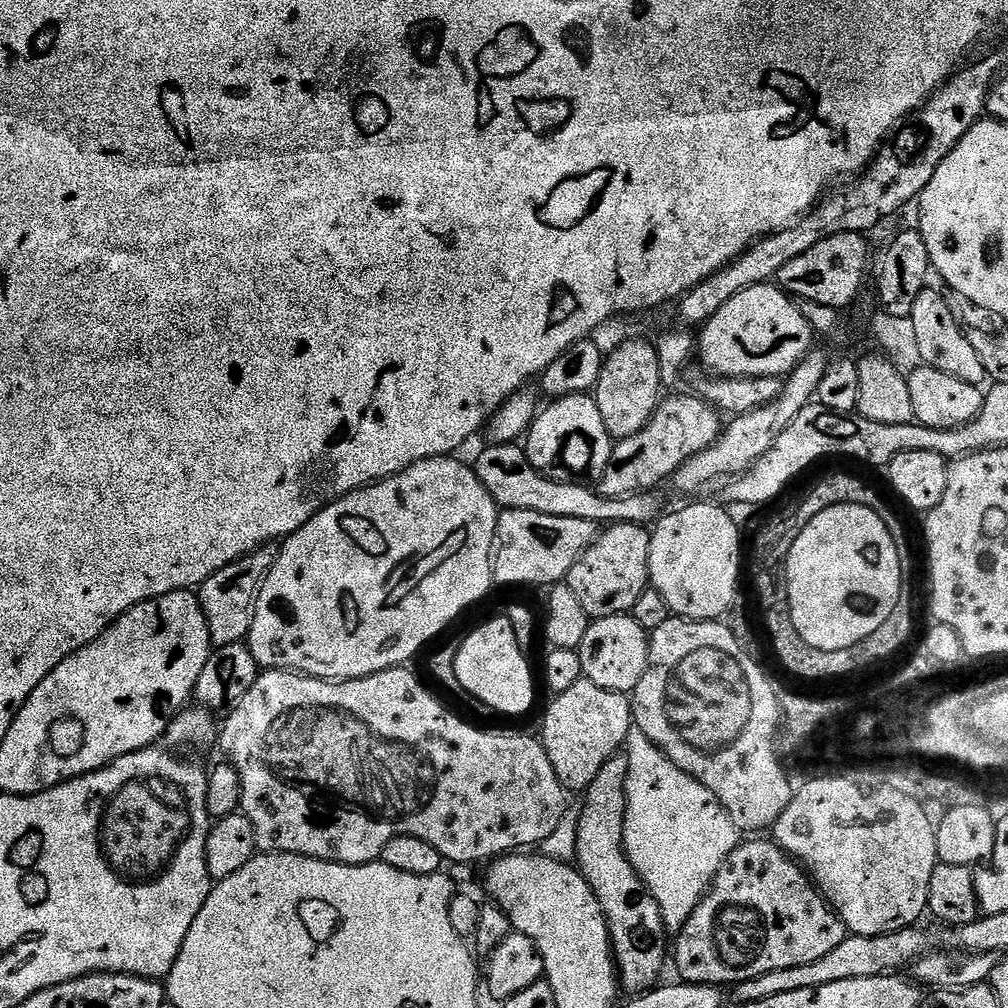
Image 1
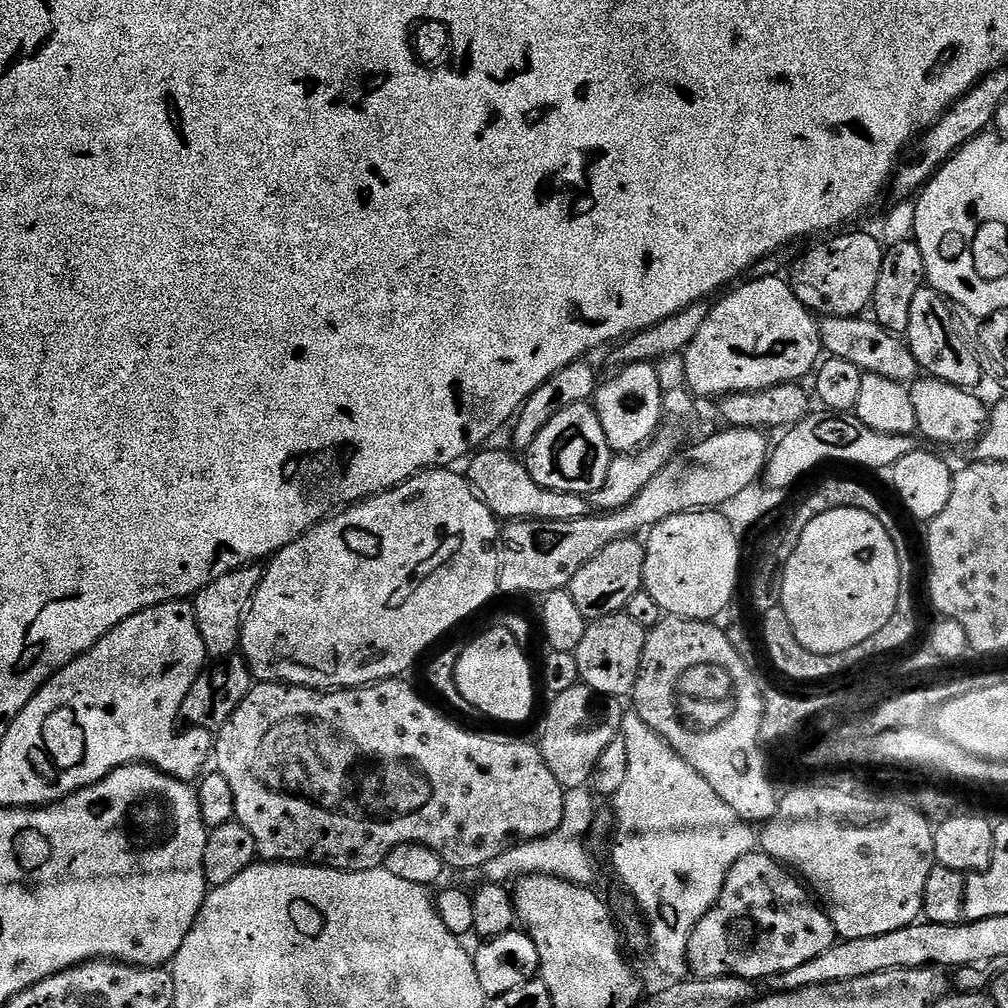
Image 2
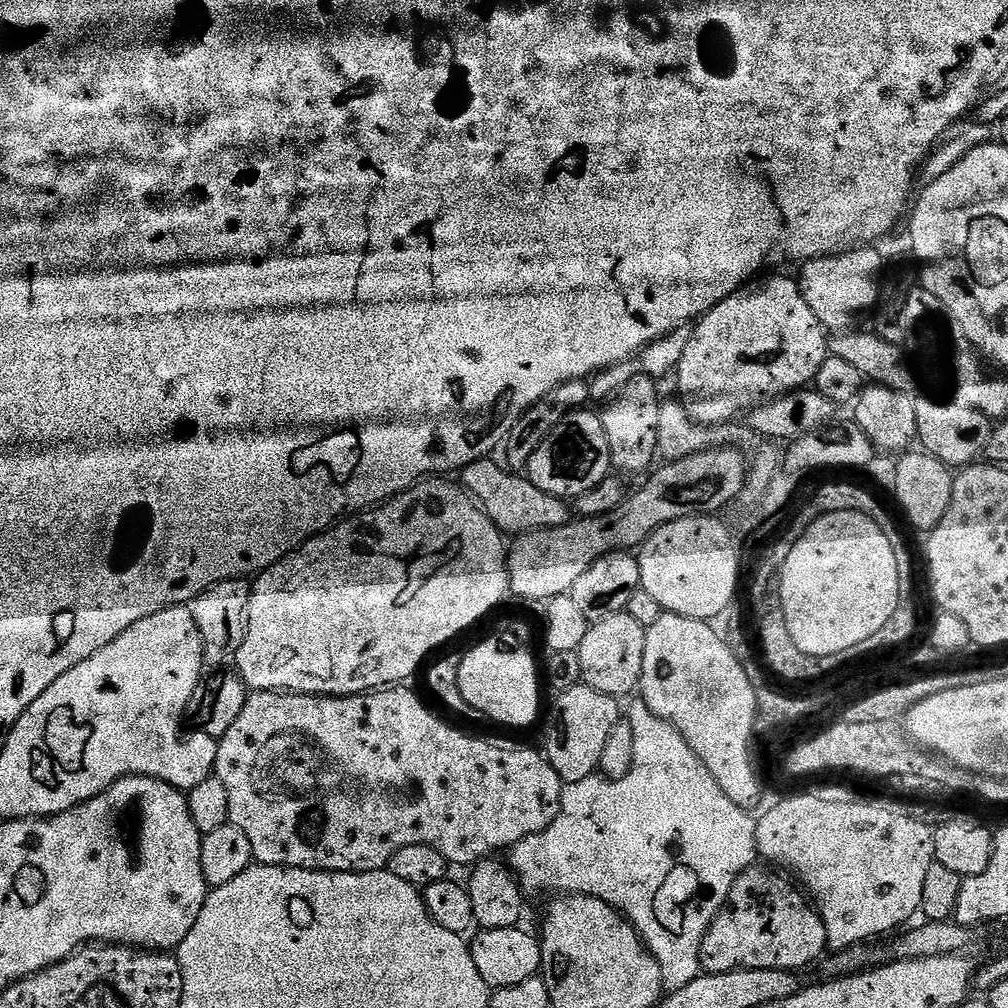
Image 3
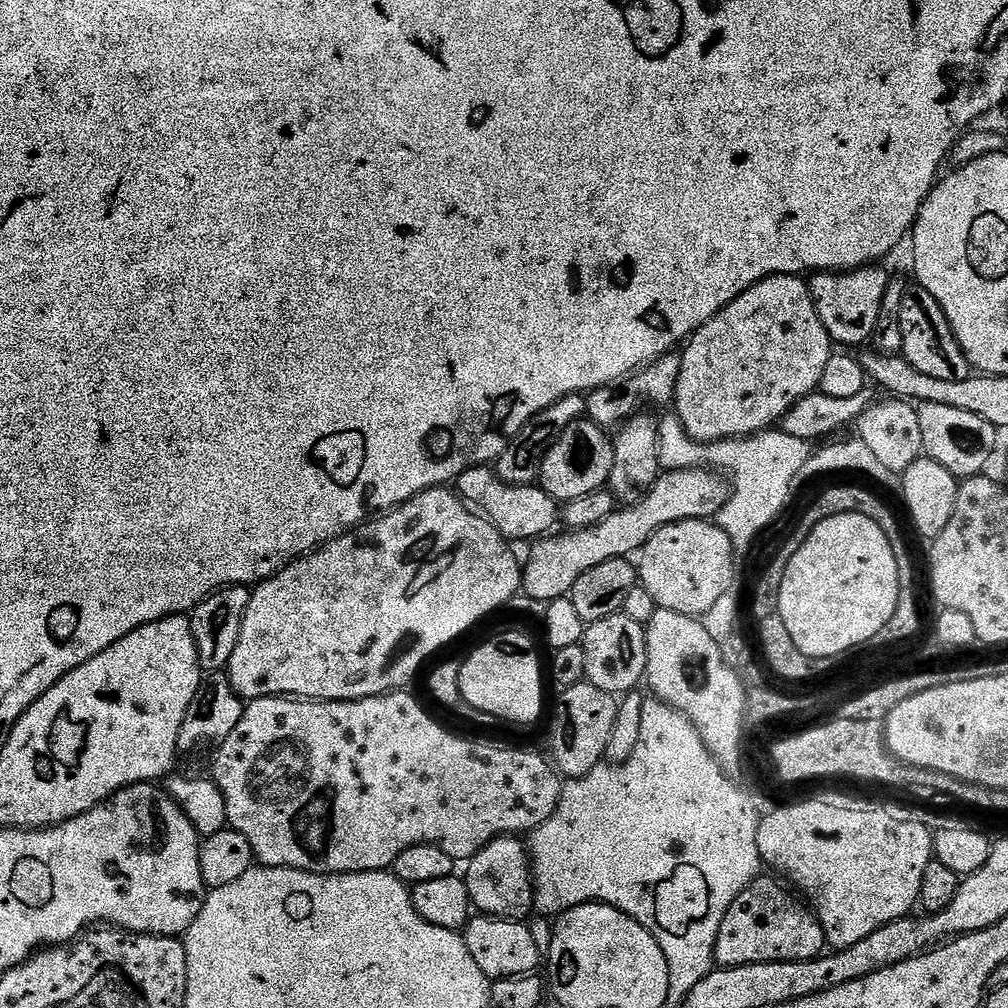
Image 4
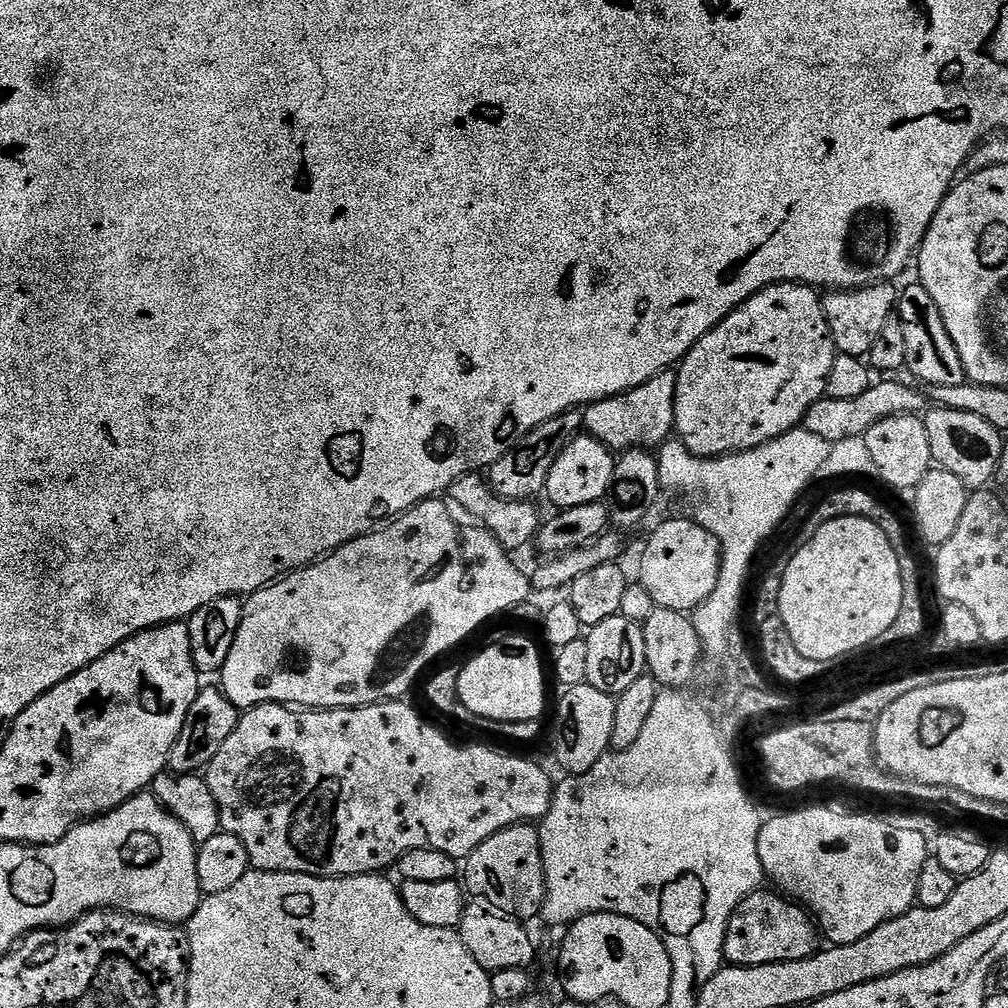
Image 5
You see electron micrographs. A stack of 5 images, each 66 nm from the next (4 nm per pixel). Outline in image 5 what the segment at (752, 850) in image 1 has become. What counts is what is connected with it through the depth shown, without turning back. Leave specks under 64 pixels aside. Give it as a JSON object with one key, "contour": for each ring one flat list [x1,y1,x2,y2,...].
{"contour":[[764,891,751,892,728,920,724,959,729,965,749,968,759,964,777,964,787,960,801,960,817,951,818,928,813,917,799,903,775,891]]}

